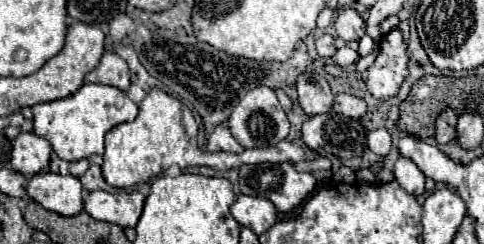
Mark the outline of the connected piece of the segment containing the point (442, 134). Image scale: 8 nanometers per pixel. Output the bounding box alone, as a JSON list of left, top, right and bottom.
[434,108,458,144]

